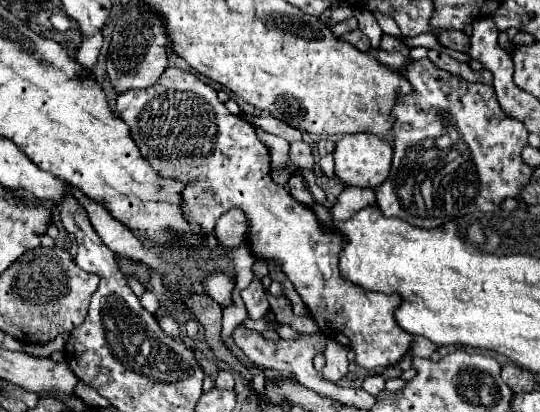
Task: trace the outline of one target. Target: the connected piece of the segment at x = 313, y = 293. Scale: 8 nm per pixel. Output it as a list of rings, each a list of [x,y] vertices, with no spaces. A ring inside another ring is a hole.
[[[168,67],[162,77],[146,89],[128,89],[118,95],[118,113],[130,127],[132,139],[136,141],[140,153],[150,161],[150,165],[162,175],[170,179],[178,179],[186,183],[184,197],[184,215],[190,223],[200,225],[202,231],[214,233],[214,225],[222,213],[232,207],[240,207],[248,217],[248,241],[252,245],[252,253],[264,261],[278,261],[282,271],[294,283],[298,295],[308,307],[312,319],[318,323],[320,331],[328,339],[336,339],[344,347],[350,347],[358,357],[358,365],[368,371],[380,371],[384,367],[396,365],[412,347],[412,335],[400,329],[394,319],[394,311],[400,305],[400,295],[396,293],[380,293],[370,291],[352,281],[344,279],[338,269],[340,249],[346,239],[334,231],[326,229],[318,223],[314,211],[300,201],[296,201],[282,185],[274,183],[270,177],[270,153],[266,145],[256,137],[256,129],[242,119],[240,115],[232,115],[224,103],[218,101],[216,89],[200,81],[194,73],[182,71],[178,67]],[[188,191],[200,191],[200,205],[192,205],[188,199]]]

